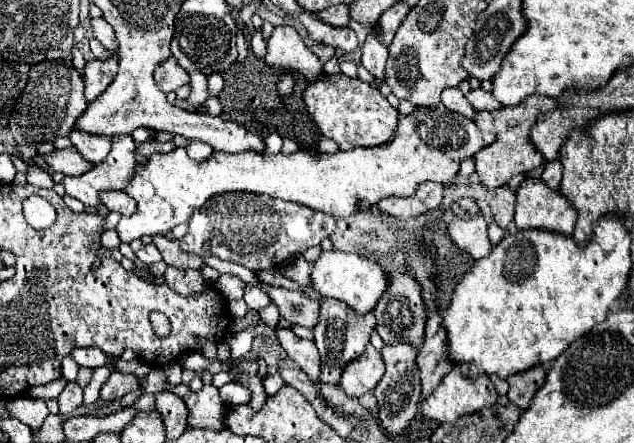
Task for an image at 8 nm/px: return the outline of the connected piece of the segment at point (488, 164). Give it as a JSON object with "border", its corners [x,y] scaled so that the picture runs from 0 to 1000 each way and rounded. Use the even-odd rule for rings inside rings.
{"border":[[[834,217],[828,230],[822,230],[819,239],[797,239],[790,248],[778,248],[778,253],[752,253],[749,262],[749,280],[765,293],[765,298],[778,298],[784,302],[784,316],[756,339],[749,348],[749,370],[752,370],[752,397],[759,402],[759,411],[765,420],[787,424],[793,415],[800,415],[812,393],[822,388],[834,388],[844,384],[856,370],[856,348],[844,334],[844,325],[838,321],[838,284],[847,275],[850,257],[856,253],[869,253],[875,244],[882,244],[882,226],[875,221],[863,221],[863,217]]]}

